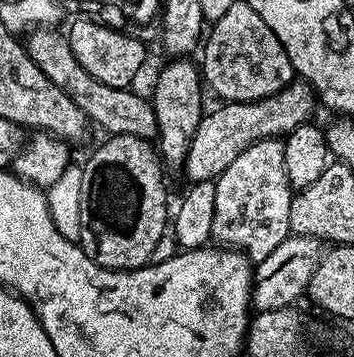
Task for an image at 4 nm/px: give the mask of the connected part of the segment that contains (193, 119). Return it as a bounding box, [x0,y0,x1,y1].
[151,59,203,166]

